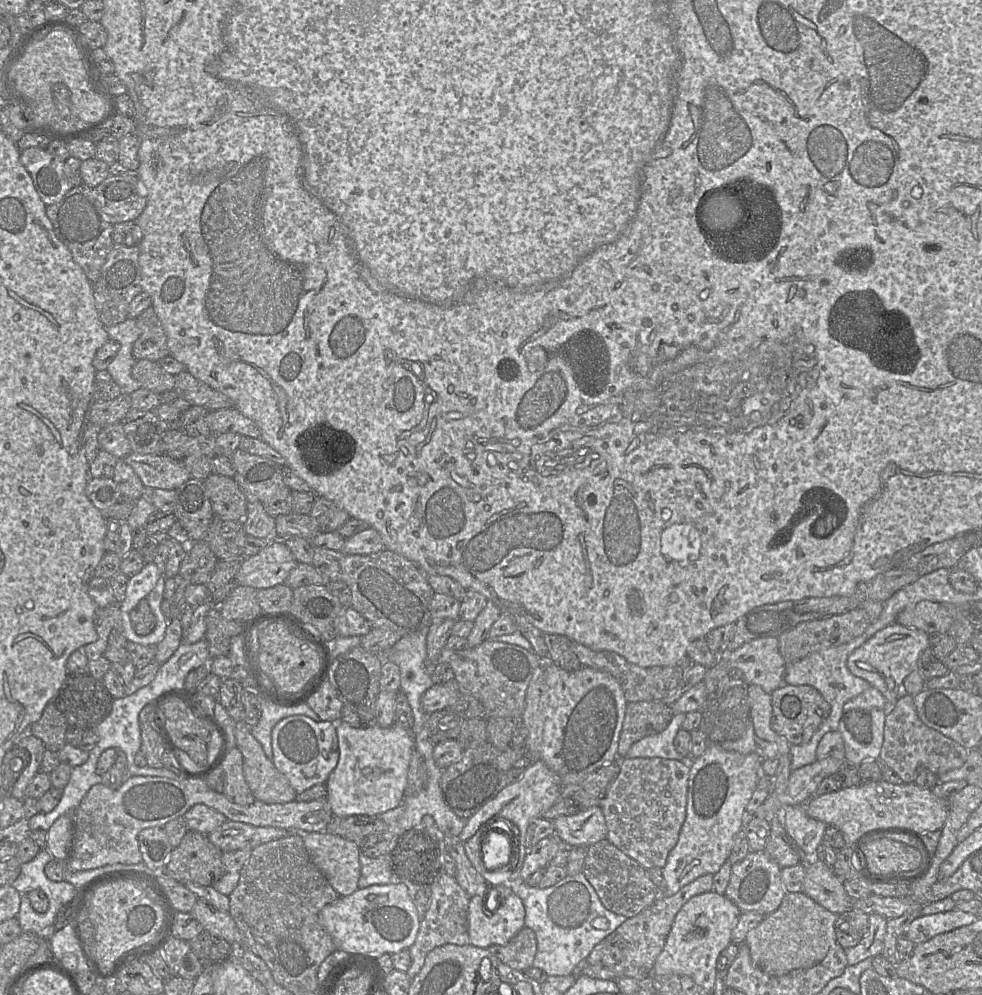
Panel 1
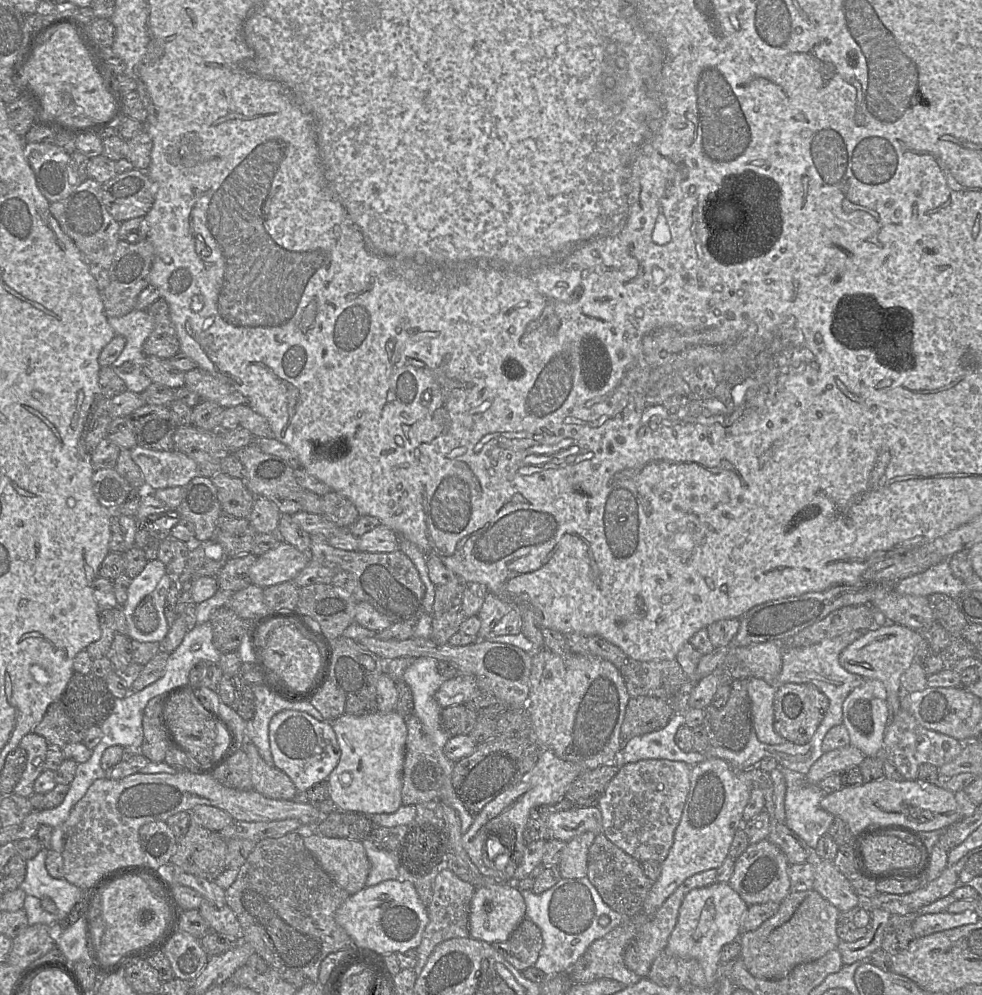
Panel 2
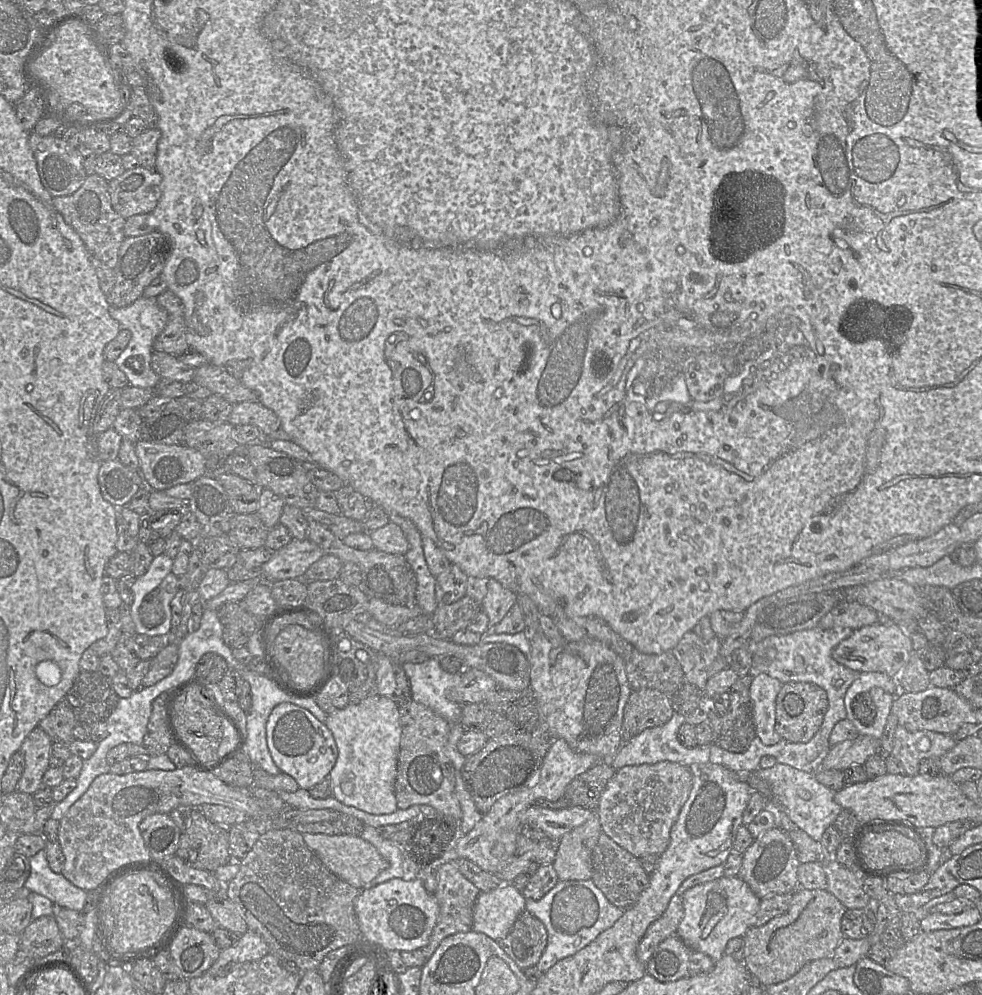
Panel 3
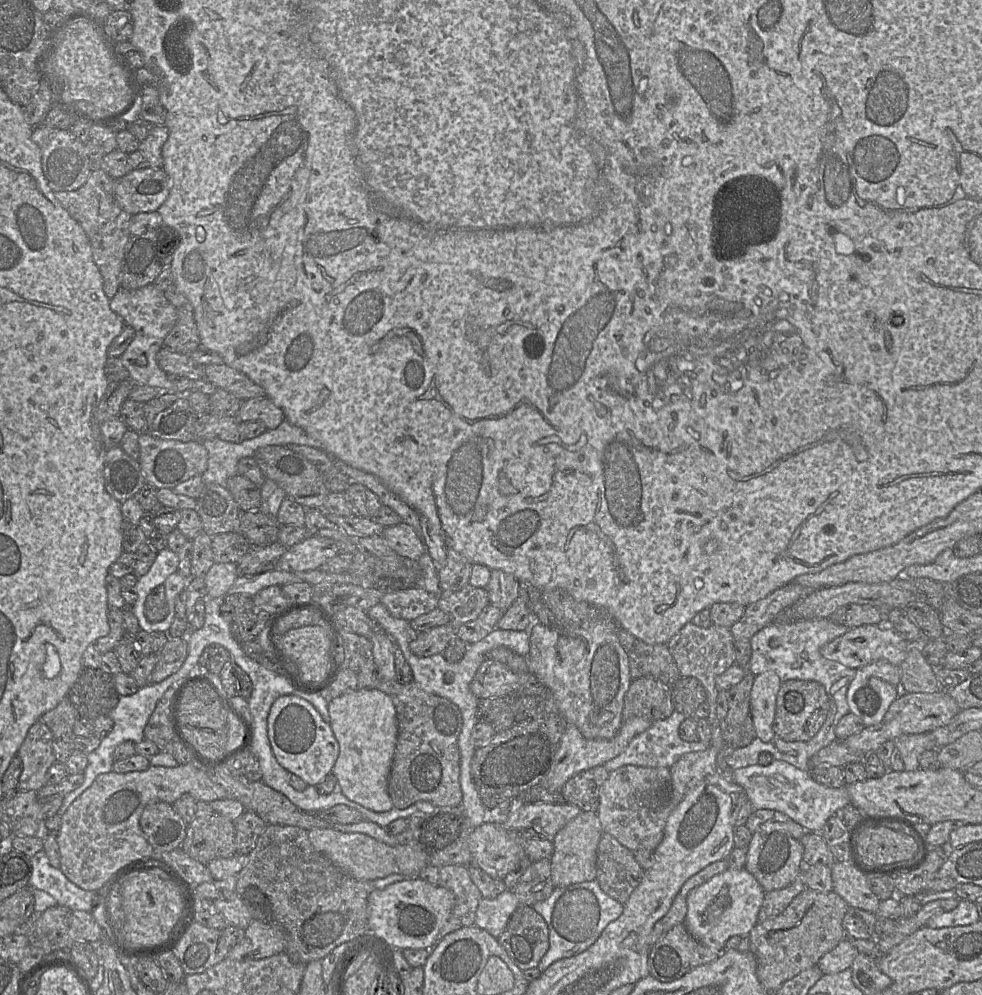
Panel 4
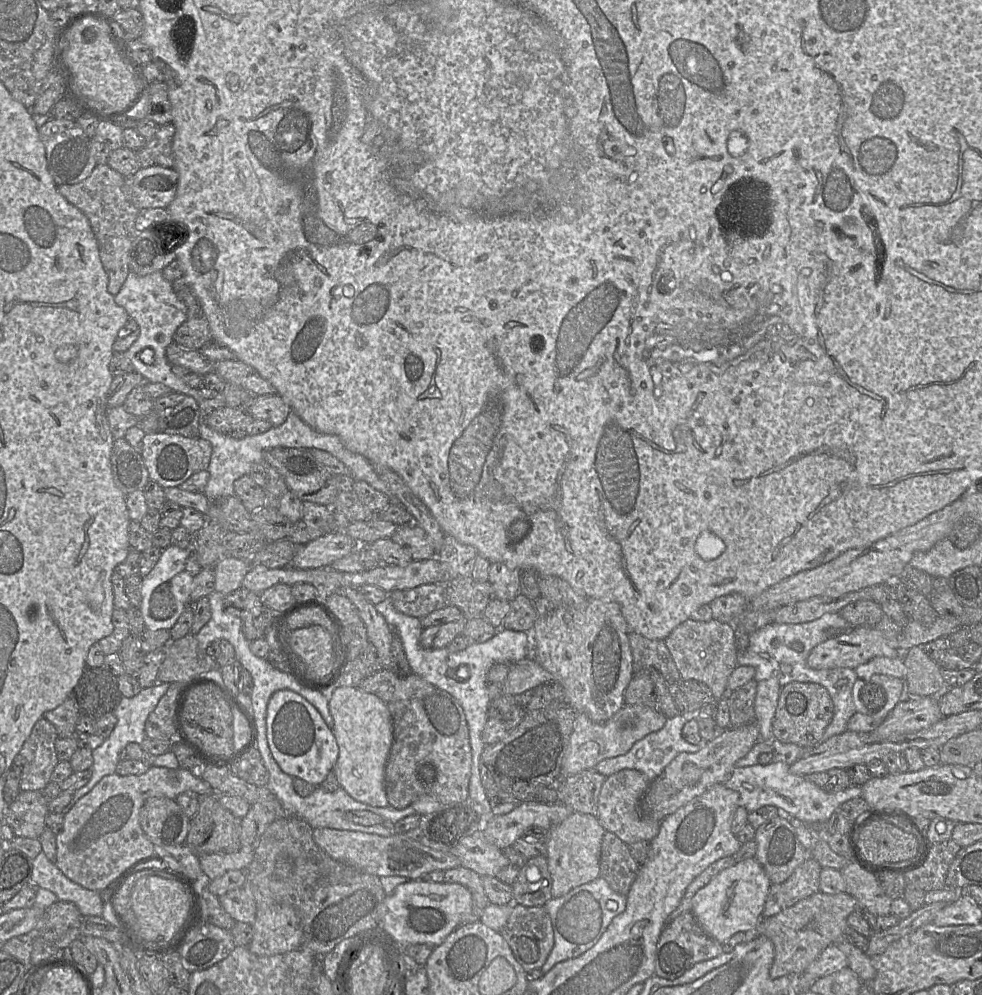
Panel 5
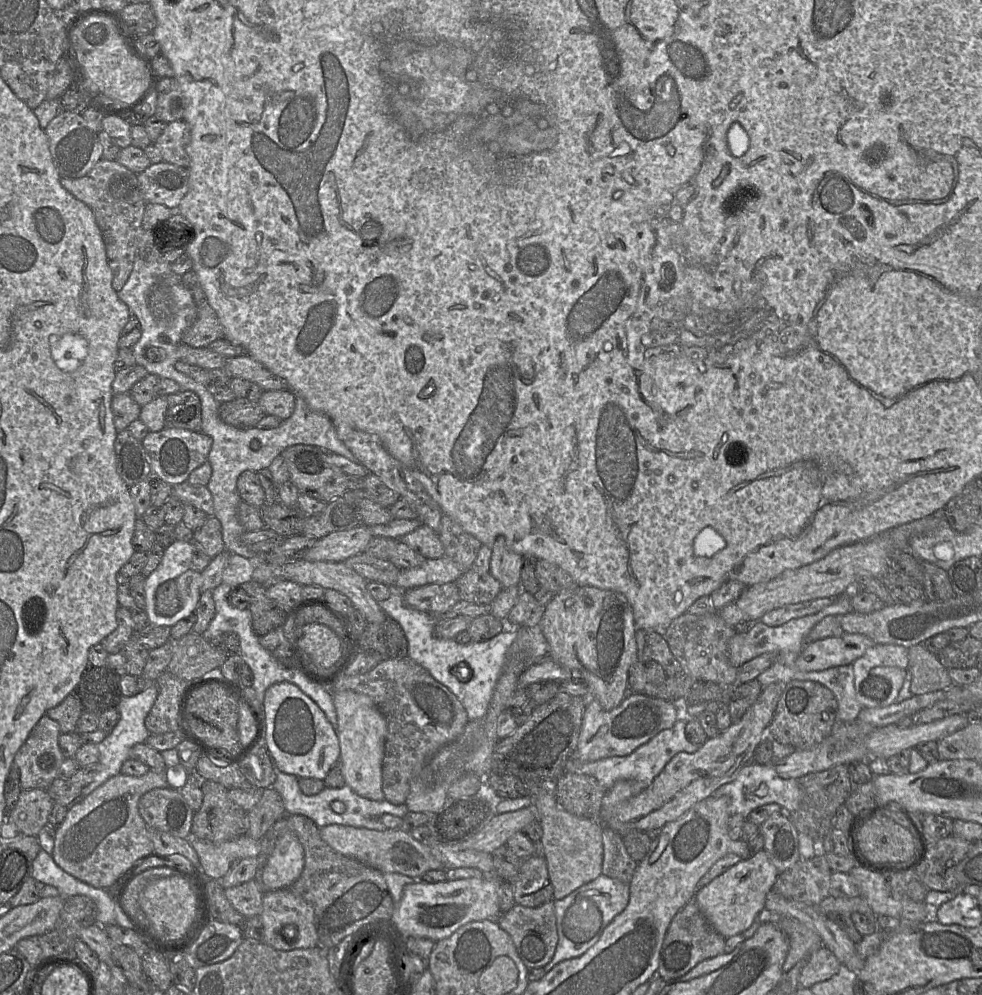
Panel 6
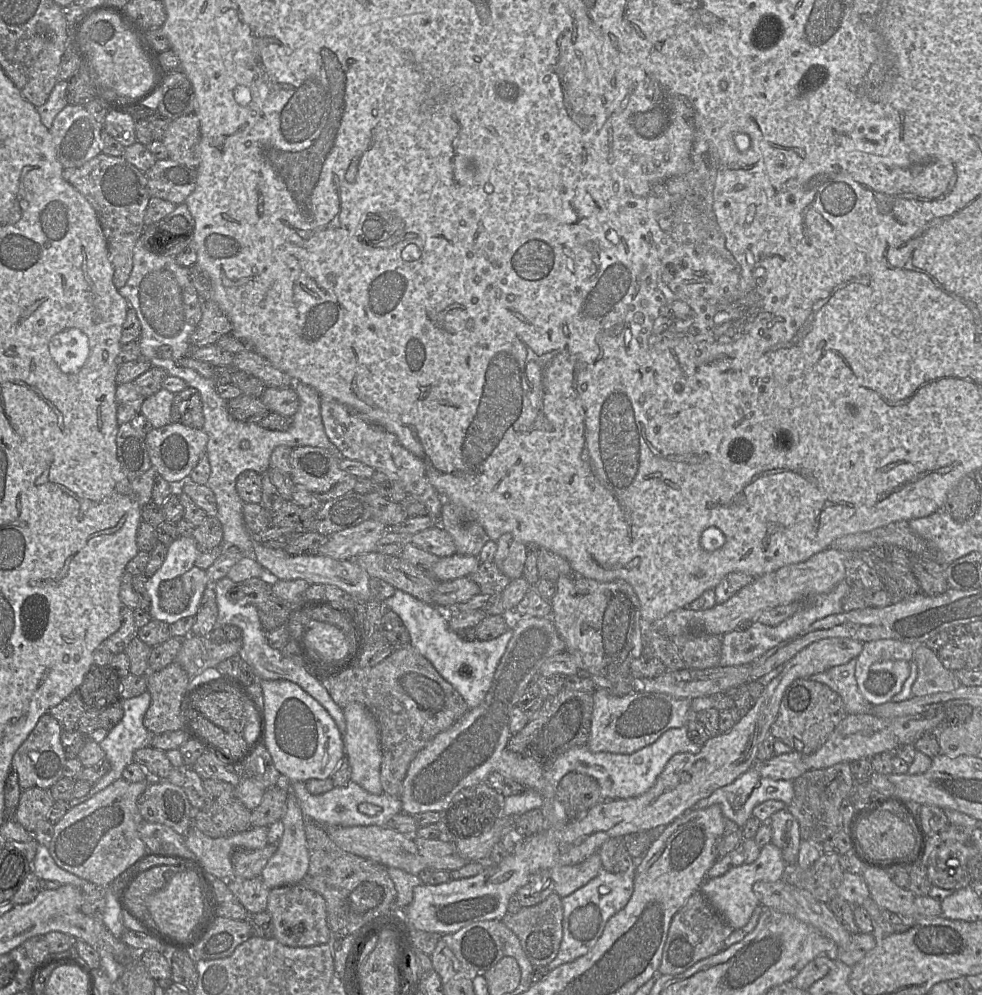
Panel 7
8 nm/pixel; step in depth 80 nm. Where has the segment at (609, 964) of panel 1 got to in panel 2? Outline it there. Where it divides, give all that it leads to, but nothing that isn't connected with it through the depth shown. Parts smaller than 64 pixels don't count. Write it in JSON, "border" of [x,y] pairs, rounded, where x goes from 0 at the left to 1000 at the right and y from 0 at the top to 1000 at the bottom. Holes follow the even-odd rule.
{"border":[[[723,873],[700,882],[679,903],[673,912],[663,922],[652,924],[651,933],[635,955],[635,968],[637,972],[652,981],[660,982],[661,975],[667,963],[678,953],[680,944],[689,928],[692,911],[698,901],[706,893],[720,891],[729,886],[730,874]]]}

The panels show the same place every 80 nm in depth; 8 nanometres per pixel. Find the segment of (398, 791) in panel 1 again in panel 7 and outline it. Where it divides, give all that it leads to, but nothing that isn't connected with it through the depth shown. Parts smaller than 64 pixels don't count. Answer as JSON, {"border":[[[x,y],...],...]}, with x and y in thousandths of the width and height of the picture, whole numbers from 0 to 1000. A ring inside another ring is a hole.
{"border":[[[358,706],[351,710],[349,718],[352,725],[349,748],[351,761],[357,773],[357,785],[378,798],[387,799],[390,797],[387,785],[389,755],[385,728],[376,714],[365,706]]]}

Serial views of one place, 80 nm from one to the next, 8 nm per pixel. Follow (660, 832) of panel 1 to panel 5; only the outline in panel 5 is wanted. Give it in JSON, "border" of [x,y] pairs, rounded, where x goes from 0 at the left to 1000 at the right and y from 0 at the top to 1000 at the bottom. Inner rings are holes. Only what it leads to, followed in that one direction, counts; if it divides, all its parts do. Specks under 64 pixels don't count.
{"border":[[[634,773],[619,780],[611,794],[608,823],[616,835],[625,837],[638,849],[654,844],[663,846],[671,837],[673,825],[656,821],[651,812],[662,787],[663,784],[654,776]]]}

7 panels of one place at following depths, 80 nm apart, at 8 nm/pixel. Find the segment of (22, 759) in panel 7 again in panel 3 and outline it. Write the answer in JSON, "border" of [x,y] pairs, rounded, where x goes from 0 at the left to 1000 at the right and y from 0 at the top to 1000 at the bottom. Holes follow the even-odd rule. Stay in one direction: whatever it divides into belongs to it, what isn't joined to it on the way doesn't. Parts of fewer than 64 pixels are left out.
{"border":[[[41,730],[36,731],[23,744],[20,755],[24,759],[25,772],[17,787],[17,795],[34,799],[43,791],[43,782],[49,771],[51,771],[51,757],[53,744]]]}

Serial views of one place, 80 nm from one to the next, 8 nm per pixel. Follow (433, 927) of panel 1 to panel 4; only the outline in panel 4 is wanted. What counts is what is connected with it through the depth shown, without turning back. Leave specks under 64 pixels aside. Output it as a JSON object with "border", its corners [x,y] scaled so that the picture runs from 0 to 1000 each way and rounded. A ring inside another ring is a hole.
{"border":[[[455,869],[448,872],[447,890],[455,892],[463,901],[463,909],[459,919],[451,930],[446,939],[446,946],[458,937],[464,936],[471,932],[484,930],[485,915],[490,906],[491,898],[484,887],[481,885],[476,870],[473,869]]]}

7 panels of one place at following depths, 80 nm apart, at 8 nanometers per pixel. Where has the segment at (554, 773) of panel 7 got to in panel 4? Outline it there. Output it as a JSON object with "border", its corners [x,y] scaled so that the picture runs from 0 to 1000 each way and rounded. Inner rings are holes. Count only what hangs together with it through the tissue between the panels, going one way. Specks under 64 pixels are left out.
{"border":[[[686,714],[680,722],[666,725],[660,733],[648,739],[633,757],[618,765],[614,770],[620,777],[636,769],[682,772],[695,759],[719,754],[723,749],[721,746],[700,746],[692,742],[691,731],[698,723],[699,720],[696,717]]]}

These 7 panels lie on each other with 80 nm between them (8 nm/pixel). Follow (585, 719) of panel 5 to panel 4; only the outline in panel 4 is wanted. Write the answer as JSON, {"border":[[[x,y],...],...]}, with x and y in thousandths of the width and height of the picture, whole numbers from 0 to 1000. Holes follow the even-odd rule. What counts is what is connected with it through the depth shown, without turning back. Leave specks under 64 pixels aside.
{"border":[[[644,721],[633,727],[629,737],[623,743],[604,744],[595,742],[587,730],[577,729],[564,761],[563,772],[556,782],[555,792],[560,796],[570,796],[571,791],[581,781],[607,770],[613,770],[629,760],[648,739],[656,736],[664,727],[665,725],[655,721]]]}

